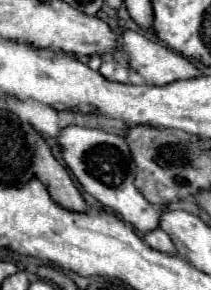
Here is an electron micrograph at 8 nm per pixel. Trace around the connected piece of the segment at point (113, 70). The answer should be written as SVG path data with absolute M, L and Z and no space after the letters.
M106 59L100 67L100 75L108 81L114 81L114 83L128 83L128 69L122 67L118 61L114 59Z

